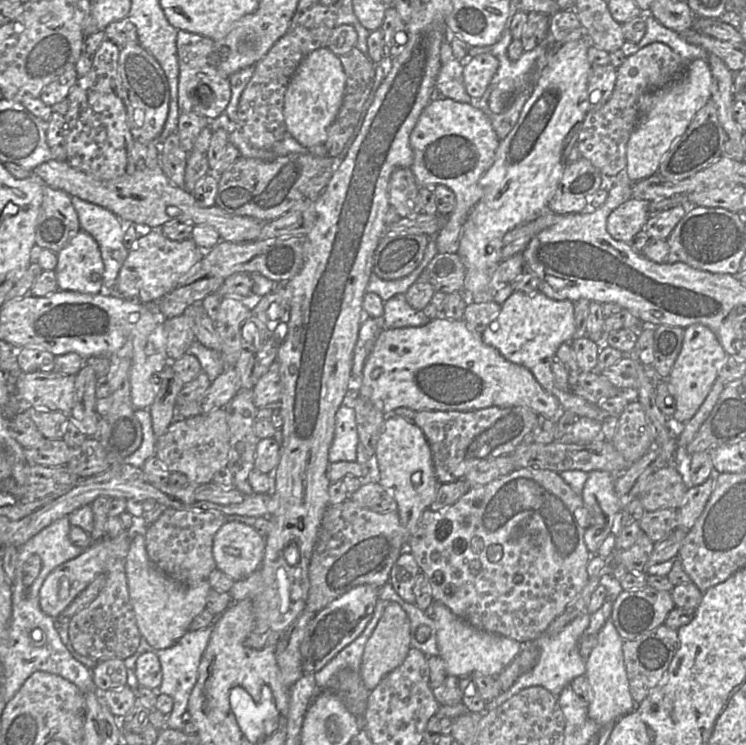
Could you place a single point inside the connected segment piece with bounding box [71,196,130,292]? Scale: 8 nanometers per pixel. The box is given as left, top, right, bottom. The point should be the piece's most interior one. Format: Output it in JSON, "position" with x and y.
{"position":[104,226]}

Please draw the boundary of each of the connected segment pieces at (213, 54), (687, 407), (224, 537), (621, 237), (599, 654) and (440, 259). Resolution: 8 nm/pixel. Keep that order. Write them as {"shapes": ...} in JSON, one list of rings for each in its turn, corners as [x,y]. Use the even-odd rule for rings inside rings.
{"shapes":[[[[178,30],[179,61],[178,103],[180,113],[193,112],[213,120],[225,112],[231,98],[229,77],[220,71],[215,41],[184,30]]],[[[694,324],[684,328],[681,351],[667,377],[676,400],[676,410],[671,418],[674,426],[685,424],[696,414],[717,380],[727,357],[728,354],[716,335],[708,327]]],[[[225,522],[213,538],[216,568],[234,581],[256,571],[262,564],[264,551],[265,538],[242,522]]],[[[632,197],[613,210],[606,224],[611,237],[625,243],[631,242],[651,216],[649,204],[650,201]]],[[[611,619],[598,632],[598,641],[586,661],[586,677],[592,690],[592,701],[588,705],[588,716],[600,726],[615,724],[621,717],[631,713],[637,704],[630,693],[626,672],[623,639]]],[[[437,253],[417,280],[430,283],[436,292],[463,292],[466,268],[455,253]]]]}

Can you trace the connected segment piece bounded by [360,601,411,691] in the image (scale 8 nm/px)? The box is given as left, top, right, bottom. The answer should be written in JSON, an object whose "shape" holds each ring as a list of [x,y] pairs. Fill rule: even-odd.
{"shape":[[[389,601],[383,615],[368,639],[362,662],[360,673],[365,687],[372,691],[381,679],[399,666],[407,656],[411,648],[410,620],[404,609],[397,603]]]}

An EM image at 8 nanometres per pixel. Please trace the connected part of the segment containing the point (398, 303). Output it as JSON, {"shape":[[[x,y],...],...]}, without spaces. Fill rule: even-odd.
{"shape":[[[397,294],[384,302],[383,318],[384,327],[392,329],[422,326],[431,321],[408,304],[405,294]]]}

